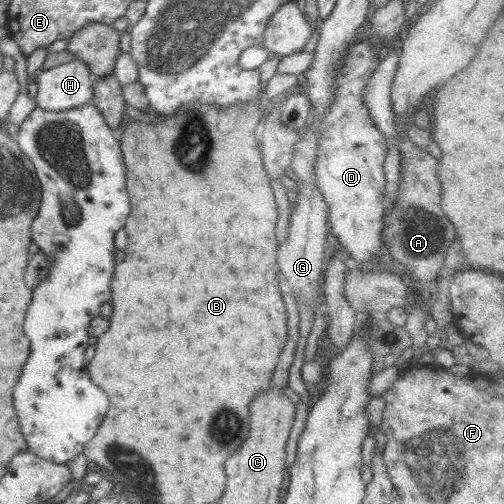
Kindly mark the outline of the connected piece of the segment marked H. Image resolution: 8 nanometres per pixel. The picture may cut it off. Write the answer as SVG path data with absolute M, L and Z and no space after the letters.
M78 58L40 71L35 78L37 95L34 99L38 108L61 111L92 102L94 75Z

